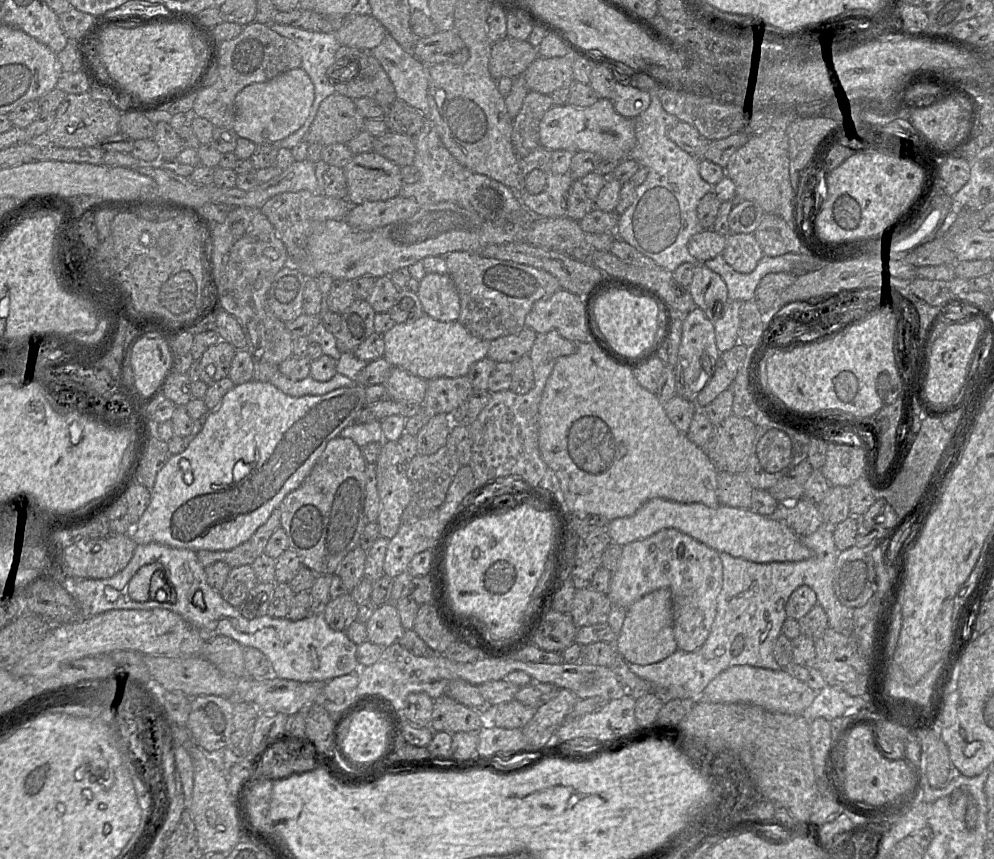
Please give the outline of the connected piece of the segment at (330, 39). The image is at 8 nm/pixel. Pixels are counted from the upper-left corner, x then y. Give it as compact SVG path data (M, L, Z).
M275 23L270 24L270 26L272 30L277 32L281 36L291 39L299 47L301 58L302 58L301 67L309 75L314 85L314 91L315 91L314 102L310 109L309 116L306 119L303 126L299 128L297 131L295 131L294 133L292 133L291 135L289 135L288 137L286 137L285 139L281 140L280 142L272 142L278 144L279 148L283 147L283 148L292 149L296 144L298 144L300 141L305 139L306 134L309 131L309 128L316 116L316 113L318 111L321 102L326 97L336 93L335 88L333 87L332 84L331 74L333 71L333 64L336 63L335 53L341 47L341 44L338 41L336 34L332 32L328 32L328 33L316 32L316 31L304 30L293 26L281 25Z

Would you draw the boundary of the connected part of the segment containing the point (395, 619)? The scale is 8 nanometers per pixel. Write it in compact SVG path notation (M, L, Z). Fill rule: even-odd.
M394 602L378 606L366 623L368 641L387 647L398 642L405 634Z

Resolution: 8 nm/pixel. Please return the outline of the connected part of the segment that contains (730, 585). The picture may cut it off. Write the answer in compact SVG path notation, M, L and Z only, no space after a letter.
M823 524L813 534L802 538L802 543L808 547L812 556L809 559L797 562L772 562L755 563L743 558L733 557L727 553L720 552L722 568L722 588L717 597L716 616L711 626L708 638L705 643L695 651L677 650L666 659L650 664L637 665L627 662L629 669L638 677L652 683L657 695L665 701L674 699L701 700L702 693L706 686L722 671L736 665L750 665L771 670L781 670L773 655L775 642L781 634L781 629L786 620L785 607L790 595L800 586L809 586L816 594L819 605L825 610L829 628L838 631L843 619L852 617L853 609L844 606L837 598L834 587L834 570L838 550L833 539L833 532L830 526Z

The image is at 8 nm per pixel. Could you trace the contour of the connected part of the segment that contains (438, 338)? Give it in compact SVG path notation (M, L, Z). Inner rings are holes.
M423 314L414 321L396 324L383 334L384 358L394 368L401 368L427 381L467 376L471 366L487 357L488 340L472 335L458 320L442 322Z

